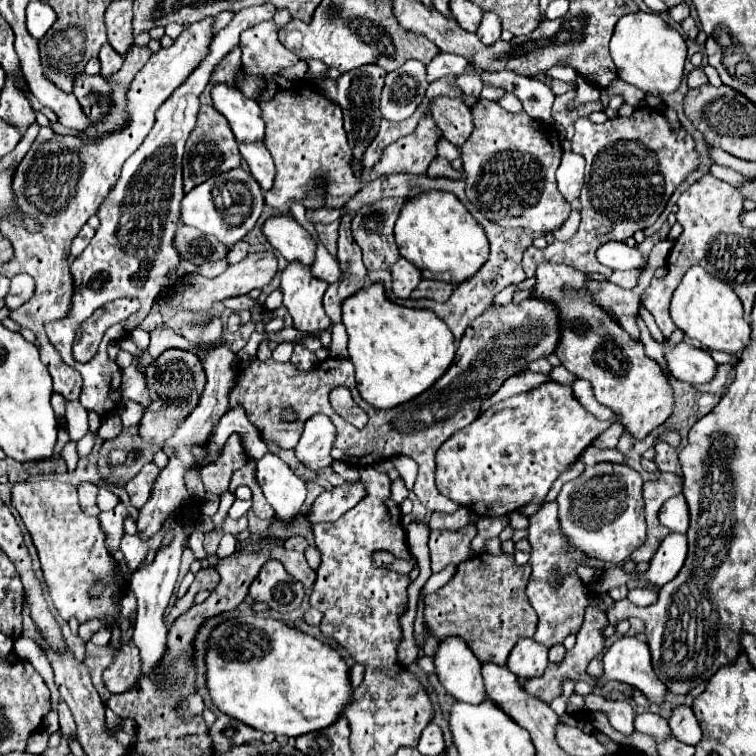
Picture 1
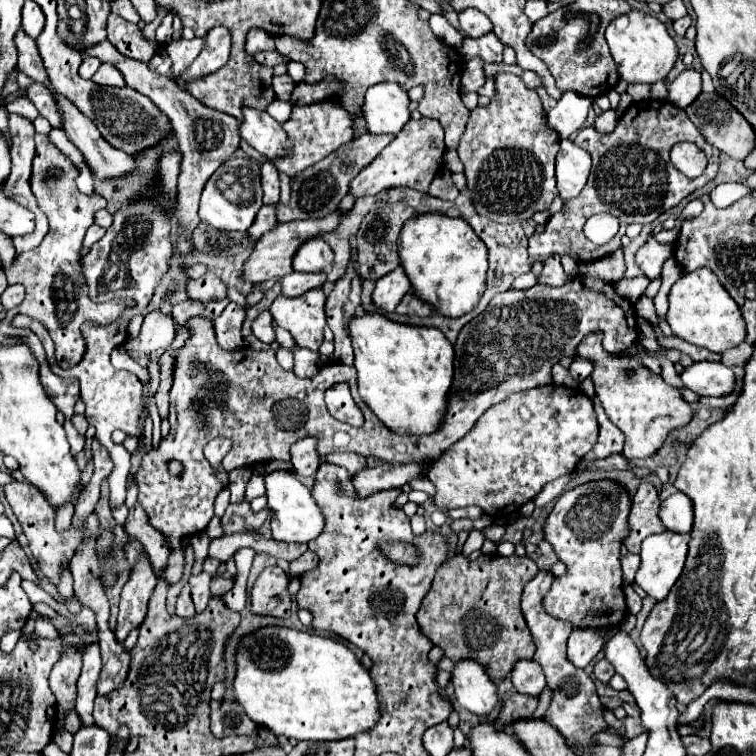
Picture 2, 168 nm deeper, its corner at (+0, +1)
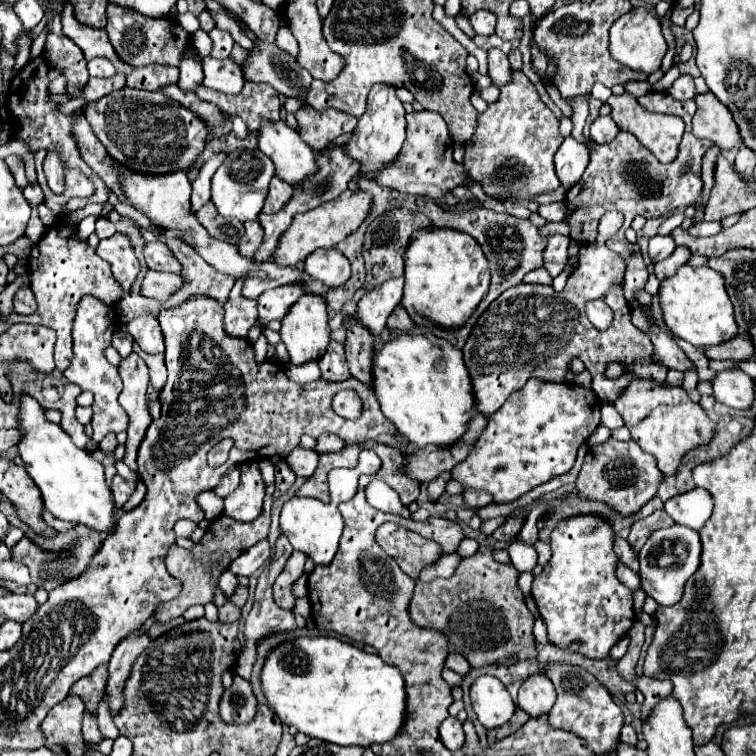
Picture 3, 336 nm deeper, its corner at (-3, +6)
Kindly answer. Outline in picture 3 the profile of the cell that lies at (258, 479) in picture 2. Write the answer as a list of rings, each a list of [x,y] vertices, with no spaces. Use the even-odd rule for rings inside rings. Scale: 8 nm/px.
[[[262,459],[262,461],[258,461],[258,467],[260,467],[260,473],[262,473],[264,483],[266,485],[272,485],[274,483],[274,467],[272,467],[272,461]]]

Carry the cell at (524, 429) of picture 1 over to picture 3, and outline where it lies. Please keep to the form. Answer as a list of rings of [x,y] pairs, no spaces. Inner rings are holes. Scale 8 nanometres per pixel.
[[[532,379],[522,389],[512,393],[508,401],[488,417],[488,425],[484,427],[484,433],[480,433],[480,441],[476,441],[476,447],[472,447],[472,453],[468,453],[468,457],[450,471],[452,479],[456,479],[464,487],[464,491],[474,489],[490,493],[494,503],[516,501],[536,485],[542,485],[552,477],[572,469],[580,445],[600,425],[600,405],[602,403],[596,393],[592,393],[592,389],[572,383]]]

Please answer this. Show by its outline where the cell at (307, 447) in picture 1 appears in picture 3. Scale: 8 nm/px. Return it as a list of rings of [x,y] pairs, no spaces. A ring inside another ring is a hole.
[[[296,447],[292,449],[292,453],[286,457],[286,461],[290,463],[290,467],[294,469],[296,475],[300,477],[310,477],[316,471],[318,465],[318,453],[312,449],[302,449]]]

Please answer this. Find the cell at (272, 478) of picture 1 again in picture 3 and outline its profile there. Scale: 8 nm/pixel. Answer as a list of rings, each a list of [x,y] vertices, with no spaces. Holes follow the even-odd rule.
[[[292,497],[284,503],[280,513],[280,531],[288,537],[294,549],[304,551],[314,559],[316,565],[328,565],[338,549],[338,539],[342,535],[344,523],[340,511],[334,503],[326,505],[312,497]]]

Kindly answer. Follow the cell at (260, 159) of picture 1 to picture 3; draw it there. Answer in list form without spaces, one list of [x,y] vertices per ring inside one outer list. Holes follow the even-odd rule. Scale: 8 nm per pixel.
[[[272,177],[270,191],[266,197],[266,203],[262,207],[262,213],[276,213],[292,195],[292,187],[286,181],[280,181],[280,177]]]

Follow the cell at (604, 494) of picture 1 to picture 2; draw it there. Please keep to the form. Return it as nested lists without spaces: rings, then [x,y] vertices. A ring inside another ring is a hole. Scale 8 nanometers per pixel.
[[[609,480],[583,484],[557,500],[543,530],[545,540],[567,566],[567,572],[553,580],[543,598],[543,608],[549,616],[569,622],[575,630],[605,630],[621,626],[627,616],[627,604],[621,588],[619,558],[621,544],[629,534],[629,510],[629,494]]]

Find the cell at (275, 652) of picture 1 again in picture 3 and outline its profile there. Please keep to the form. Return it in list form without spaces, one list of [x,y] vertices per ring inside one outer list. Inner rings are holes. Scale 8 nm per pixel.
[[[298,637],[294,641],[276,645],[264,661],[260,683],[266,703],[284,725],[296,727],[298,731],[328,743],[370,747],[372,743],[386,743],[394,739],[402,729],[406,693],[400,671],[392,665],[386,665],[378,655],[370,655],[356,645],[344,643],[336,637]]]

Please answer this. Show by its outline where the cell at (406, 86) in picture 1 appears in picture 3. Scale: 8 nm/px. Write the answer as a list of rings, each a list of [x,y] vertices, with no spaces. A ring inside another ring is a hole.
[[[374,85],[368,95],[366,113],[358,119],[358,127],[354,129],[354,137],[350,143],[346,143],[346,153],[352,159],[358,159],[362,163],[362,173],[370,175],[372,171],[380,169],[382,165],[396,159],[398,151],[402,149],[404,135],[406,135],[406,111],[402,107],[402,101],[396,97],[396,87],[392,85]]]

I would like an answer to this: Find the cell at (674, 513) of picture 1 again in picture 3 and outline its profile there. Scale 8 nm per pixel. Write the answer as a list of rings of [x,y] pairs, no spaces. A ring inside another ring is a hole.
[[[694,487],[692,491],[668,499],[664,511],[674,519],[674,523],[698,531],[712,515],[712,497],[708,491]]]

